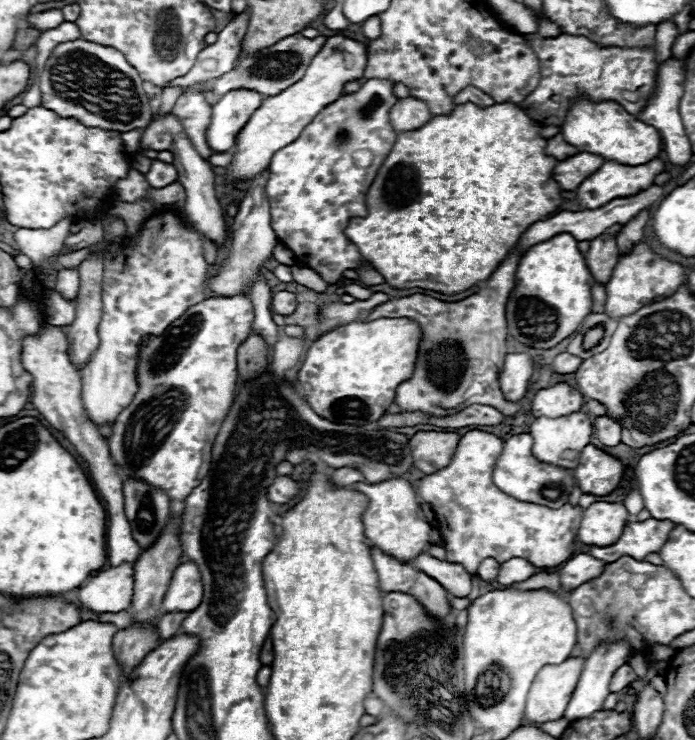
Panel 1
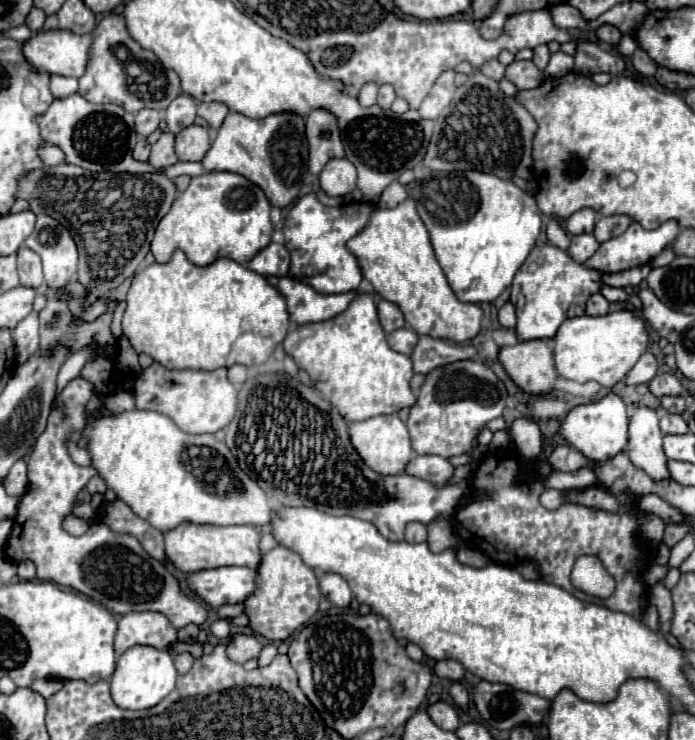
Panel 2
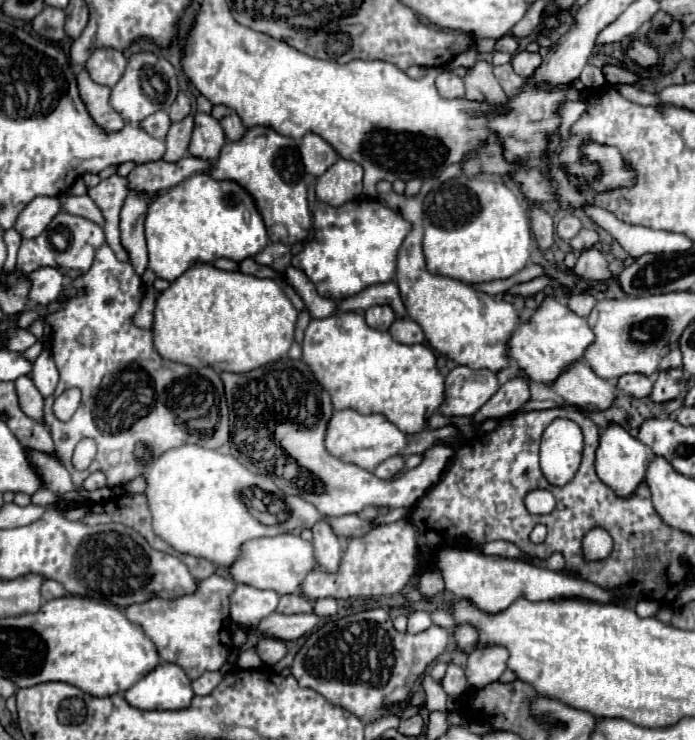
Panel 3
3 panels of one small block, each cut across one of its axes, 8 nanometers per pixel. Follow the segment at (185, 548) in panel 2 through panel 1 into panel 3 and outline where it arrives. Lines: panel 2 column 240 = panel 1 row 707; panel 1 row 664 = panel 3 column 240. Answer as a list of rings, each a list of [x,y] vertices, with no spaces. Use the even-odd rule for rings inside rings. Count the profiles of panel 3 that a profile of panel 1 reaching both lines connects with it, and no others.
[[[278,534],[270,538],[248,540],[240,548],[240,558],[228,566],[230,578],[236,584],[248,584],[278,594],[294,594],[310,570],[318,568],[314,562],[314,546],[296,534]]]

